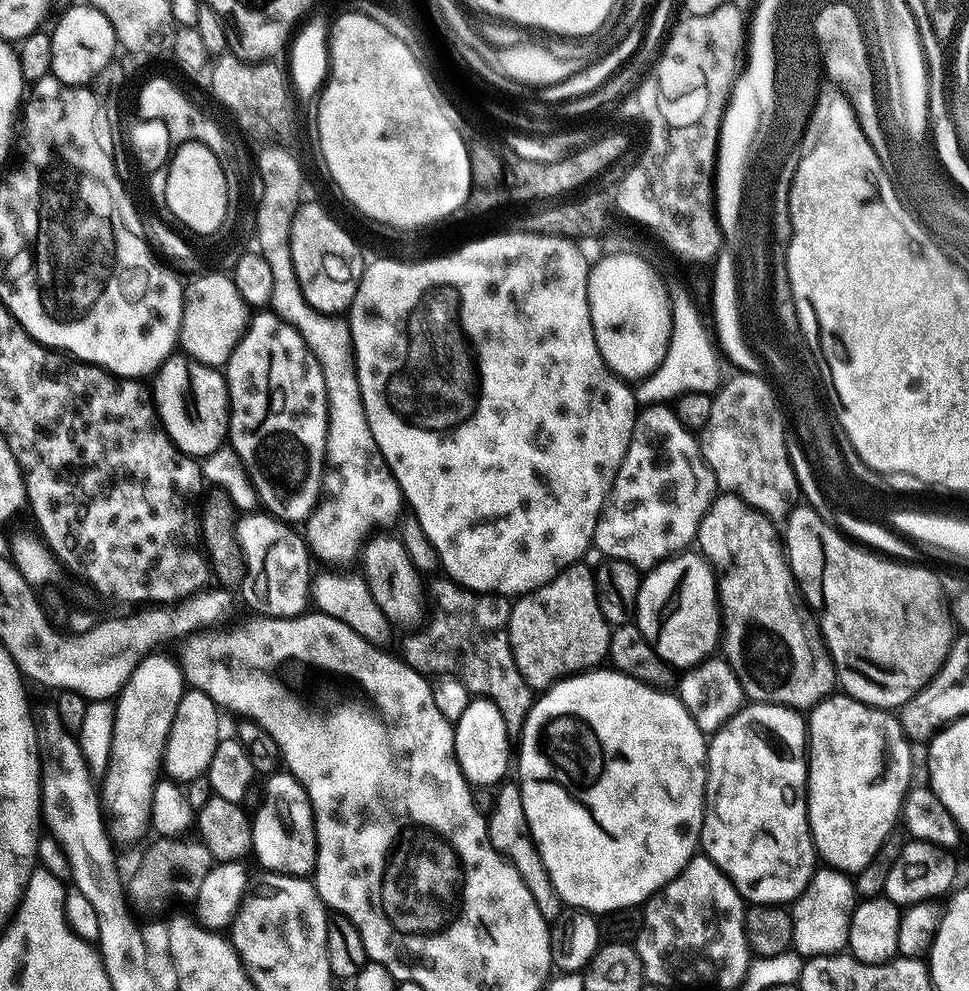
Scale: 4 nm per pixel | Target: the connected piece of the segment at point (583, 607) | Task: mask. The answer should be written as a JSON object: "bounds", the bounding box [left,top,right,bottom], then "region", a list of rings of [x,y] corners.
{"bounds":[508,562,612,690],"region":[[[584,562],[572,564],[562,574],[558,574],[550,582],[546,582],[546,586],[542,586],[533,592],[525,592],[523,596],[519,597],[519,599],[513,603],[510,622],[508,623],[510,650],[514,654],[514,662],[522,674],[522,678],[526,678],[526,682],[533,690],[547,690],[551,688],[556,681],[563,680],[565,676],[574,676],[578,672],[586,672],[595,669],[608,660],[608,647],[610,646],[610,638],[612,637],[612,628],[602,618],[602,610],[598,606],[598,598],[596,597],[596,573],[591,567],[587,568],[586,565],[587,563]]]}

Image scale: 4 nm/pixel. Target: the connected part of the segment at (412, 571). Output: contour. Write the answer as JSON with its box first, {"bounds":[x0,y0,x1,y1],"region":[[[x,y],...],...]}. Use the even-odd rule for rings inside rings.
{"bounds":[362,535,426,626],"region":[[[369,535],[362,549],[362,575],[366,586],[370,594],[374,594],[374,602],[378,602],[378,610],[382,610],[382,614],[386,614],[386,618],[394,626],[419,625],[426,612],[426,588],[422,583],[422,574],[416,569],[414,562],[410,562],[410,554],[406,554],[406,546],[400,541],[399,535],[376,535]]]}

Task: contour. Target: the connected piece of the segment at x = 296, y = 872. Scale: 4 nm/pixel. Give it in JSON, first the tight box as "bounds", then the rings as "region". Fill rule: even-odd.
{"bounds":[251,770,316,877],"region":[[[287,770],[267,777],[264,797],[252,816],[251,855],[269,873],[307,877],[316,867],[316,827],[306,790]]]}

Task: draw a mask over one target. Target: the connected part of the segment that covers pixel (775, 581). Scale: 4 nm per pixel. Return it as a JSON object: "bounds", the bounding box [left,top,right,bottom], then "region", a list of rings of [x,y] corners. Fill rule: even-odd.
{"bounds":[695,494,837,710],"region":[[[731,494],[717,495],[716,499],[706,510],[706,514],[700,523],[700,529],[696,532],[695,543],[705,560],[712,566],[712,571],[716,573],[718,581],[718,591],[720,594],[720,610],[722,613],[722,656],[728,661],[728,665],[734,670],[738,682],[742,682],[742,690],[749,701],[758,704],[781,704],[787,708],[797,710],[811,710],[817,702],[825,700],[827,696],[833,695],[837,687],[836,668],[832,664],[832,659],[828,649],[824,647],[821,637],[815,631],[808,629],[808,620],[804,617],[806,613],[805,605],[802,603],[802,597],[799,588],[796,586],[796,580],[792,577],[792,567],[788,565],[788,557],[784,550],[781,533],[778,531],[771,519],[760,513],[756,508],[752,508],[740,496]]]}

